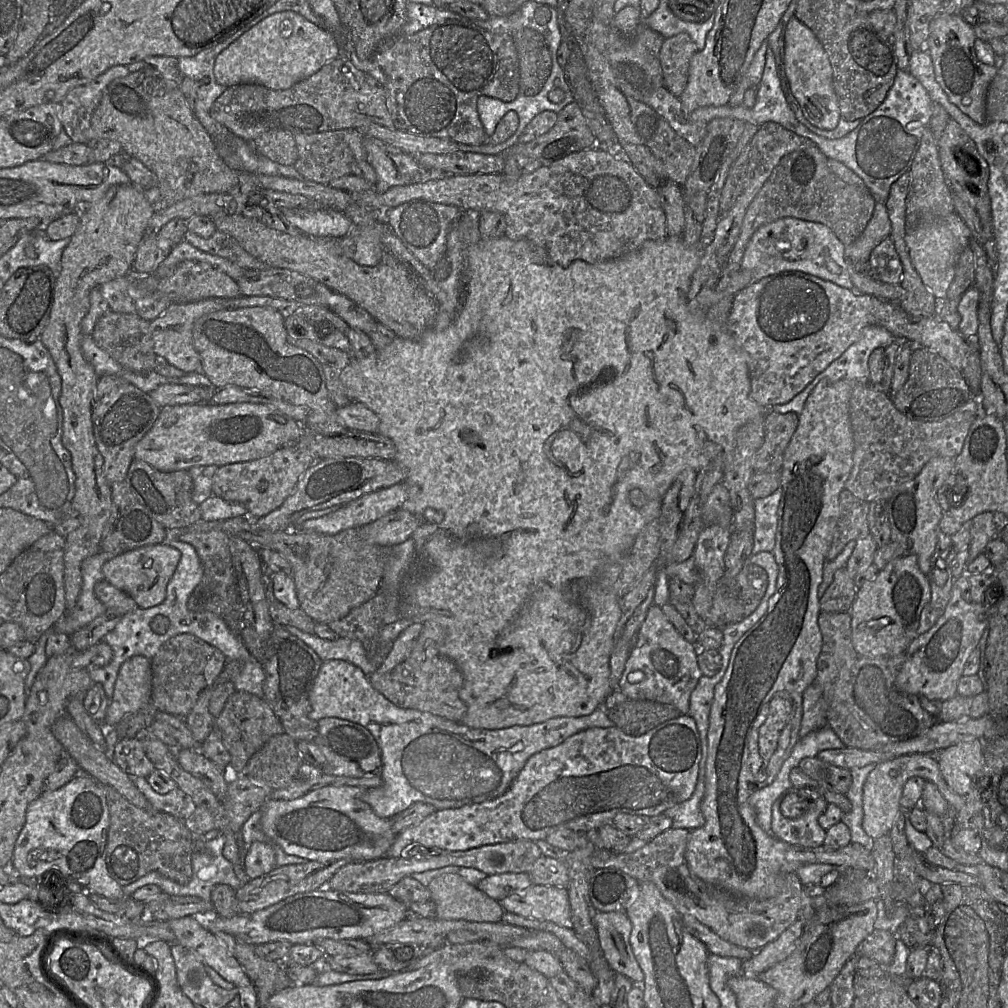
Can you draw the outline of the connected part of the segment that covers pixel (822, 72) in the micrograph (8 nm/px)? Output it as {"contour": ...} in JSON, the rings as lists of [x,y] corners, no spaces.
{"contour":[[[792,16],[786,26],[784,71],[805,118],[812,125],[822,129],[836,128],[841,115],[833,87],[833,69],[829,57],[813,31],[795,16]]]}

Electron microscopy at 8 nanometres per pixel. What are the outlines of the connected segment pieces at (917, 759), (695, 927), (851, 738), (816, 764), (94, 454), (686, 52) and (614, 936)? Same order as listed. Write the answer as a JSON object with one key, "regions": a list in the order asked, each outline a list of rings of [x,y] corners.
{"regions":[[[[914,753],[880,762],[869,773],[863,785],[862,827],[871,838],[876,839],[890,833],[897,816],[904,811],[900,804],[903,787],[908,779],[915,776],[934,783],[956,812],[965,805],[965,797],[955,793],[946,783],[934,755]]],[[[682,916],[685,928],[698,940],[705,944],[709,953],[722,957],[735,957],[741,960],[749,959],[753,952],[747,948],[734,945],[716,933],[710,928],[697,921],[692,916]]],[[[821,611],[818,625],[822,649],[814,682],[824,688],[828,698],[828,726],[846,747],[878,751],[887,744],[912,739],[938,722],[921,707],[917,695],[903,693],[895,685],[905,653],[876,658],[860,655],[852,643],[849,612]]],[[[817,757],[802,759],[798,768],[825,788],[841,795],[846,796],[852,784],[850,769],[829,764]]],[[[131,183],[110,187],[99,200],[81,210],[80,224],[62,253],[49,321],[39,339],[49,351],[62,381],[59,398],[63,410],[62,444],[70,452],[72,458],[72,469],[75,474],[75,495],[72,500],[72,507],[80,519],[80,526],[65,538],[64,587],[66,612],[72,610],[77,603],[82,589],[81,564],[85,559],[100,552],[103,529],[111,516],[113,508],[111,485],[104,474],[104,459],[95,442],[92,422],[92,405],[99,377],[96,375],[93,366],[84,358],[81,350],[81,338],[83,336],[81,321],[89,310],[92,289],[99,288],[103,283],[115,278],[126,276],[132,271],[136,250],[148,234],[149,220],[154,214],[153,206],[146,199],[144,191]]],[[[687,33],[665,38],[660,49],[664,87],[680,97],[688,82],[689,63],[697,48]]],[[[593,911],[592,916],[604,958],[616,974],[642,985],[644,974],[630,944],[632,925],[624,911]]]]}

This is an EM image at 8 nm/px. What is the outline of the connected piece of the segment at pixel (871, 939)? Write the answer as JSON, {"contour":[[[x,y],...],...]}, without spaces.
{"contour":[[[874,930],[858,946],[856,954],[888,966],[894,957],[897,936],[887,930]]]}

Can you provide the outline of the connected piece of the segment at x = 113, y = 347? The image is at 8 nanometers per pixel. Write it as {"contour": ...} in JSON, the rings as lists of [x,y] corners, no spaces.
{"contour":[[[109,309],[98,319],[92,337],[97,346],[106,351],[123,368],[145,374],[155,371],[158,360],[150,333],[150,322],[136,314],[118,313]]]}

